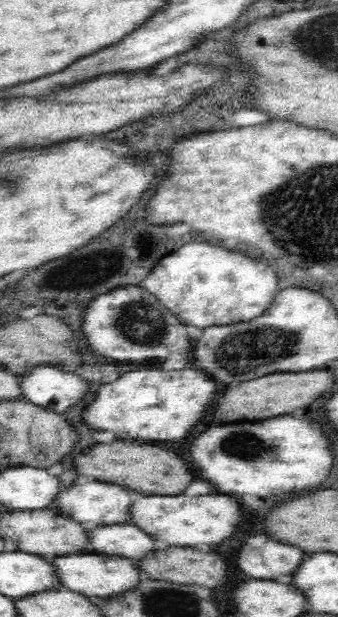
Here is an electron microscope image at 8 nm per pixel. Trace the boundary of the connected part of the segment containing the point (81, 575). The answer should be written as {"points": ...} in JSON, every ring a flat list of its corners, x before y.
{"points":[[88,550,84,553,70,553,50,559,51,567,59,583,59,587,78,593,92,600,113,597,122,591,127,591,136,586,139,581,140,571,133,560,116,555,93,554]]}

